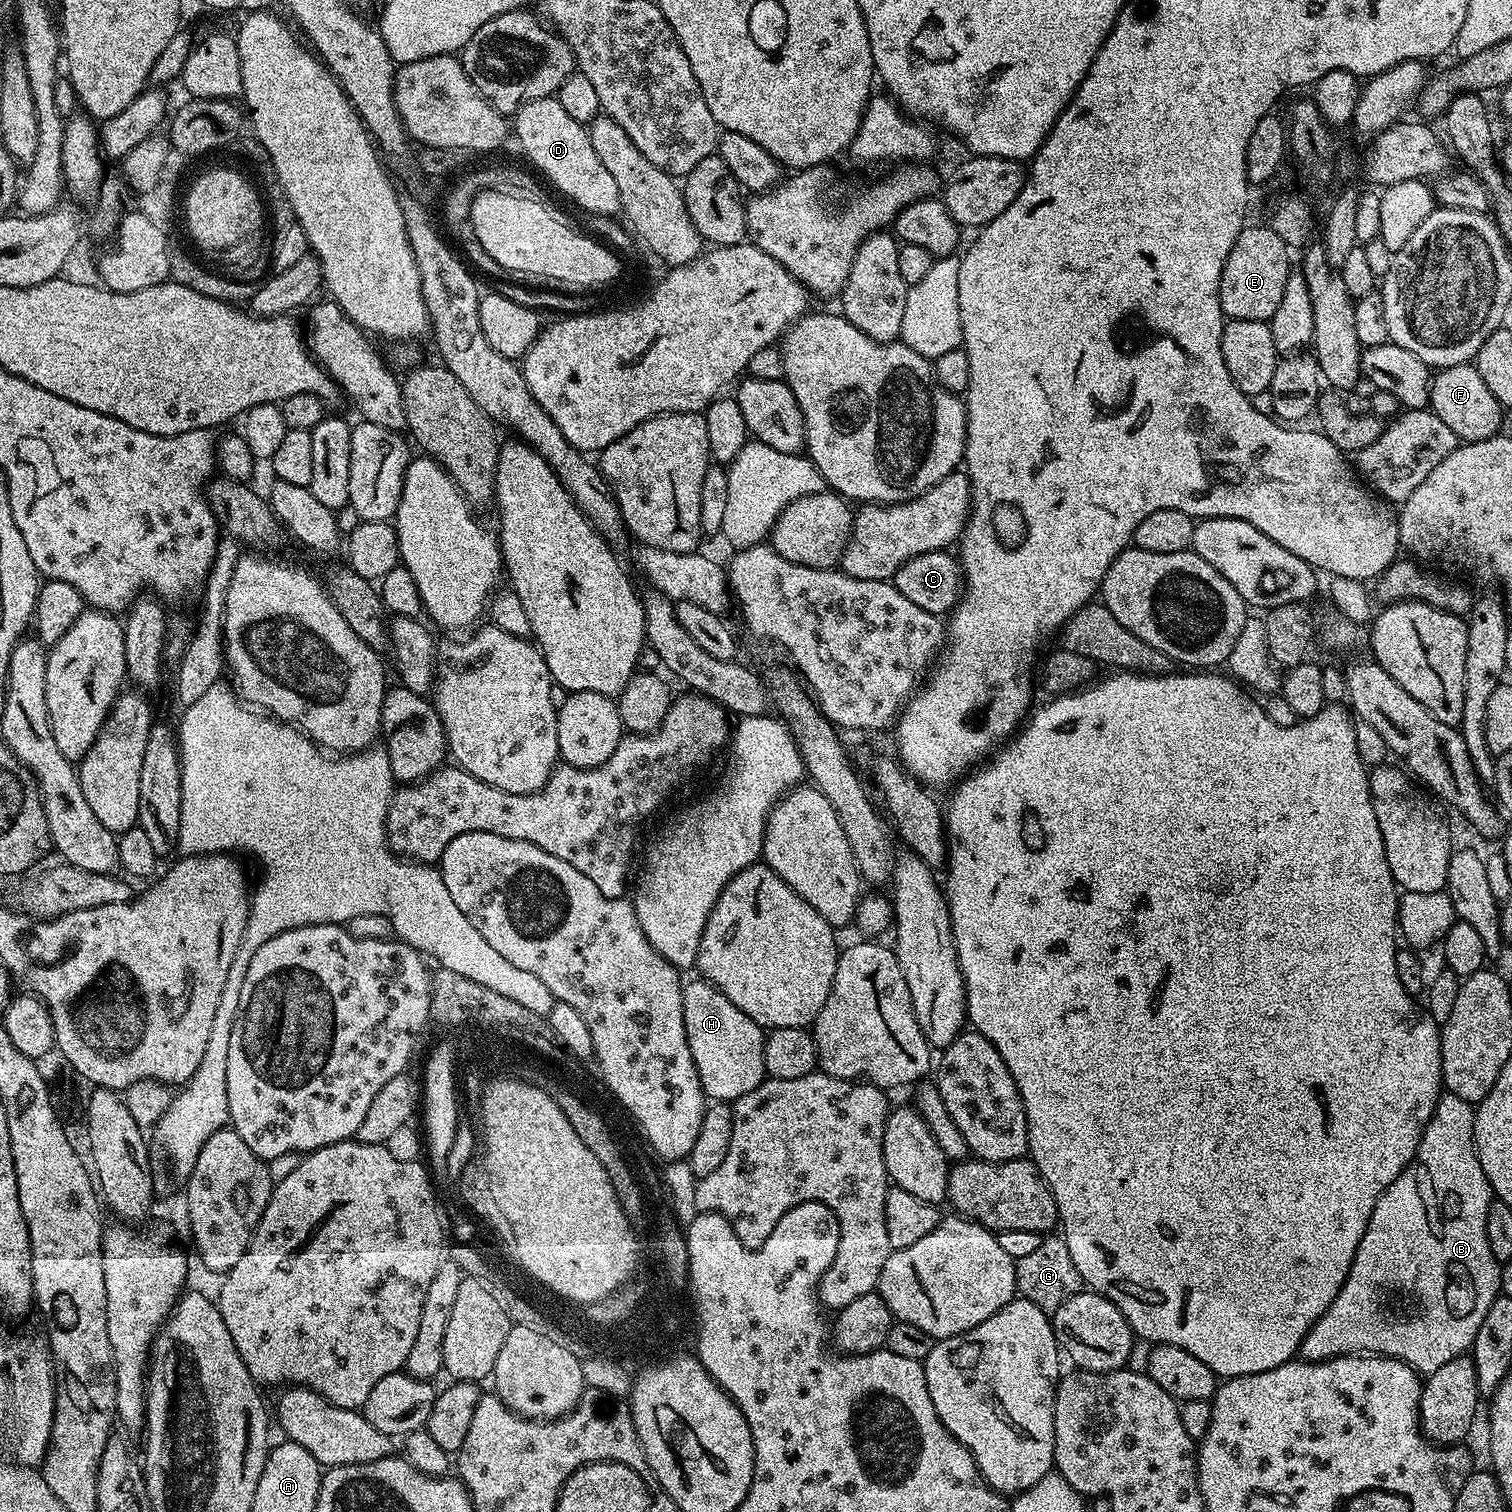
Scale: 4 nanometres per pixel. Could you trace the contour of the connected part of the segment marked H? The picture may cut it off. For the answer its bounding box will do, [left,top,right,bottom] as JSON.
[682,978,766,1102]

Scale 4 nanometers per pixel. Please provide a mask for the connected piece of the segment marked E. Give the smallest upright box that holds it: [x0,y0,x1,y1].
[1220,226,1294,322]

